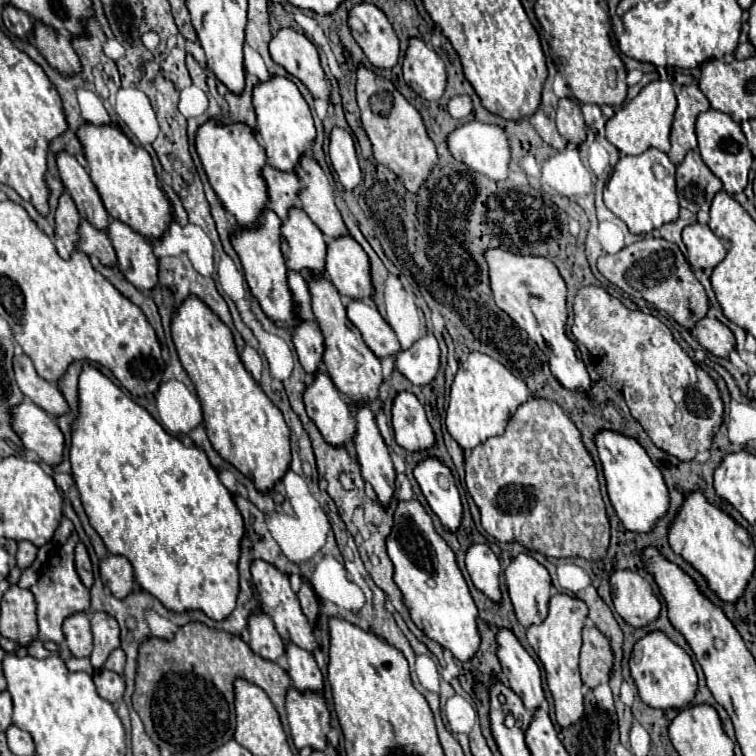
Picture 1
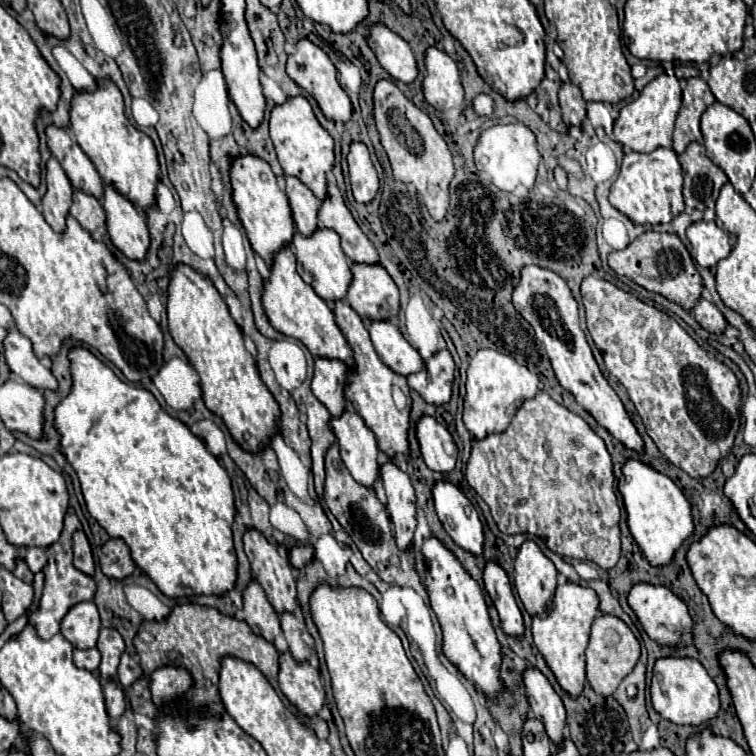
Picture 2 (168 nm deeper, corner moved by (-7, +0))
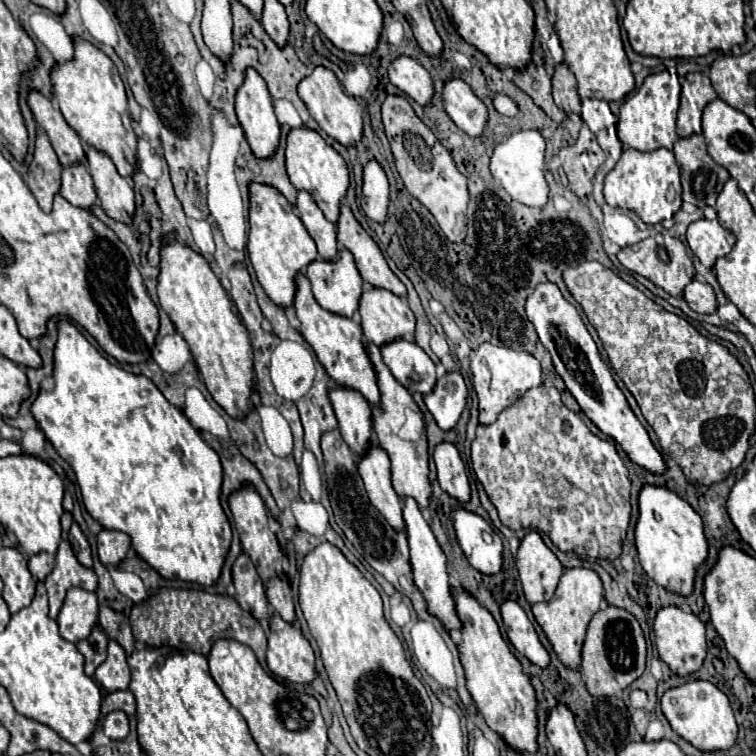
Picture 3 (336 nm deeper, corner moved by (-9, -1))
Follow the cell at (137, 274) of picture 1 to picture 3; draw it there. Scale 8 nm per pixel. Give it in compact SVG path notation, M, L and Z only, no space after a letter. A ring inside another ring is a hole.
M94 147L86 149L86 163L90 167L90 175L94 179L94 187L102 209L116 221L132 221L134 193L130 181L118 173L118 169L106 153Z

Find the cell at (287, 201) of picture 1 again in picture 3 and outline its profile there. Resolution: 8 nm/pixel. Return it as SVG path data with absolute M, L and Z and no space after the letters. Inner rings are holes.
M298 193L298 201L296 201L296 209L298 209L298 217L304 223L304 227L308 229L310 237L314 239L316 247L318 247L318 255L324 261L334 261L338 255L338 241L336 241L336 225L332 225L324 213L320 213L320 209L316 209L316 203L312 201L312 197L308 197L308 193Z

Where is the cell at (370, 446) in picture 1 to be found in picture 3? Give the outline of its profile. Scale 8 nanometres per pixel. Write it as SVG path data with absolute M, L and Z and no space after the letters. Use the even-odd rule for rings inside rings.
M406 499L404 501L404 521L406 521L408 543L410 543L410 563L412 563L414 583L416 583L418 591L424 595L424 599L428 603L428 613L432 617L436 617L448 633L450 631L460 631L462 629L462 623L460 623L458 613L456 613L456 603L454 603L454 595L452 595L450 581L448 581L444 551L438 545L438 541L436 541L430 525L426 523L426 519L424 519L424 515L418 509L418 505L416 505L414 499Z

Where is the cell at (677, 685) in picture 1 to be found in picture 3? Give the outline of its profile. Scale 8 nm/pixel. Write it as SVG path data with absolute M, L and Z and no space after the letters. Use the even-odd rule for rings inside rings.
M688 681L682 687L668 689L662 697L662 713L672 729L700 751L726 751L736 743L738 725L728 697L708 681Z

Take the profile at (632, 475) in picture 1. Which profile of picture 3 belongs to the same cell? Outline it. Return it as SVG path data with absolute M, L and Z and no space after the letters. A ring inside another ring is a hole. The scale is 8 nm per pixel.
M646 485L640 491L638 503L640 515L636 523L636 549L642 569L660 587L672 593L682 593L684 597L692 595L696 571L708 559L708 541L704 537L700 515L684 499L664 487Z

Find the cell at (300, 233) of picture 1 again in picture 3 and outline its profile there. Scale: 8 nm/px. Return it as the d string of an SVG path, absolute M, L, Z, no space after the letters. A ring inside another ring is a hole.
M348 249L340 251L340 261L316 259L308 265L306 275L312 283L316 301L326 311L342 317L352 317L356 313L364 281Z

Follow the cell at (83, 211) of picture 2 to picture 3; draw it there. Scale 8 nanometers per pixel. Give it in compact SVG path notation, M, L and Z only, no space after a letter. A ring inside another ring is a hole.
M84 161L70 165L70 167L62 167L60 195L66 201L70 201L72 205L82 207L82 209L90 209L98 201L94 181L92 181Z

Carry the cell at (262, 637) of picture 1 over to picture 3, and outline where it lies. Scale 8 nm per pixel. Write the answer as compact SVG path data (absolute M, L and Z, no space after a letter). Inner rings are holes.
M244 551L236 557L232 565L232 583L236 587L236 601L244 611L250 611L256 619L270 619L264 583Z

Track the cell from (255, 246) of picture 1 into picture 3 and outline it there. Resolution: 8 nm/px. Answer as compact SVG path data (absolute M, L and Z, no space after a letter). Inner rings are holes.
M300 273L300 277L296 279L298 285L298 293L294 297L294 309L296 315L300 319L300 333L302 337L310 343L310 347L316 351L318 361L324 365L326 373L334 379L336 385L346 387L346 389L354 389L360 391L362 397L374 407L380 407L380 389L376 383L376 371L374 365L368 357L368 351L364 347L364 335L362 335L362 327L358 323L354 323L348 317L340 317L334 313L328 313L326 309L322 309L310 289L310 281L306 275Z

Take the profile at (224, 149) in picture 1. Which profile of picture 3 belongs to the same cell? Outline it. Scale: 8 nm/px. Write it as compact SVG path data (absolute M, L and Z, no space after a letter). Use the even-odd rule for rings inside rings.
M252 185L250 189L250 233L248 233L248 253L256 277L266 291L266 295L280 307L292 307L296 295L296 277L298 271L304 271L312 261L316 261L318 251L312 237L304 229L302 221L294 213L294 207L286 201L284 195L268 185Z

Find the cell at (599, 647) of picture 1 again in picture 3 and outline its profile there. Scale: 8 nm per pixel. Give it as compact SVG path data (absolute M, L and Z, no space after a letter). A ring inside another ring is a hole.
M612 605L594 613L582 645L582 663L580 663L580 673L584 675L588 693L596 697L620 695L630 683L634 683L644 673L644 667L646 667L646 639L636 617L626 609Z

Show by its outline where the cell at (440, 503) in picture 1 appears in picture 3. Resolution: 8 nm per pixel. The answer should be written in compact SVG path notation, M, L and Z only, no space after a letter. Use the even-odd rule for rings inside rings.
M458 507L452 513L452 519L468 563L484 575L500 573L504 553L500 535L480 515L470 513L464 507Z

